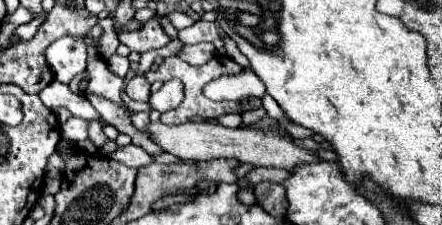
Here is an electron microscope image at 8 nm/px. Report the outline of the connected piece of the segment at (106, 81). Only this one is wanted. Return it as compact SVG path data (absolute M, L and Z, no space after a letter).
M95 25L91 29L91 33L85 39L87 43L87 53L89 53L89 59L87 59L87 71L89 71L89 85L87 85L87 93L97 93L117 105L123 105L123 99L121 99L121 93L123 93L123 79L113 75L105 63L105 59L97 53L97 49L91 45L93 39L101 37L103 35L103 29L99 25Z

